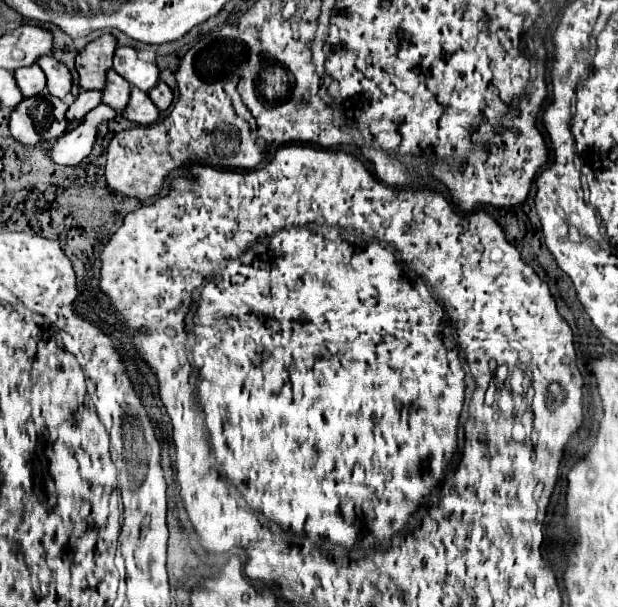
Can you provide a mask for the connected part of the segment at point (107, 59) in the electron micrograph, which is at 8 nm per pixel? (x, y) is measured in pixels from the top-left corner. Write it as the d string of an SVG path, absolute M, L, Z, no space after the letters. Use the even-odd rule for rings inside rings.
M103 34L77 56L79 86L87 90L101 90L107 82L107 70L111 70L113 54L117 48L117 38L113 34Z

